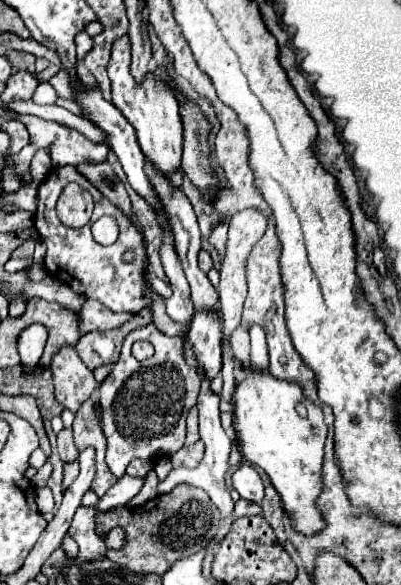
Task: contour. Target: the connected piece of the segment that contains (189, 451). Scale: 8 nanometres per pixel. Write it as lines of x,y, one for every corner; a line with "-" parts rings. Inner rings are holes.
199,440
193,447
183,447
179,453
173,455
173,467
197,467
204,457
205,445

